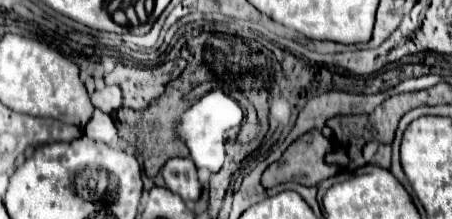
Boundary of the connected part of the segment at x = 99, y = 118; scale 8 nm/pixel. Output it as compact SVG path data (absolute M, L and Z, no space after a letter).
M101 109L93 111L93 117L87 123L87 127L85 127L85 135L91 137L93 141L103 141L107 145L113 145L117 141L117 137L119 137L111 115L103 113Z

